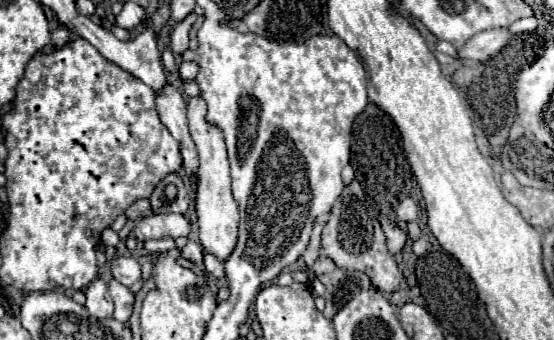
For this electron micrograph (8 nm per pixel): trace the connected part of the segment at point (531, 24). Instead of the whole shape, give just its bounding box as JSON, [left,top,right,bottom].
[508,16,538,34]

